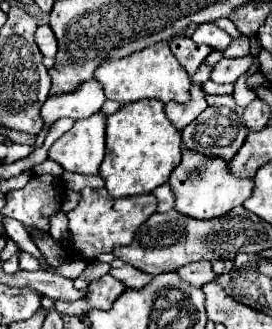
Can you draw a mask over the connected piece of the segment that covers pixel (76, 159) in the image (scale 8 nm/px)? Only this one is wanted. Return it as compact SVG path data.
M99 111L89 119L75 121L73 129L61 135L49 149L49 159L65 171L97 175L105 153L105 115Z

